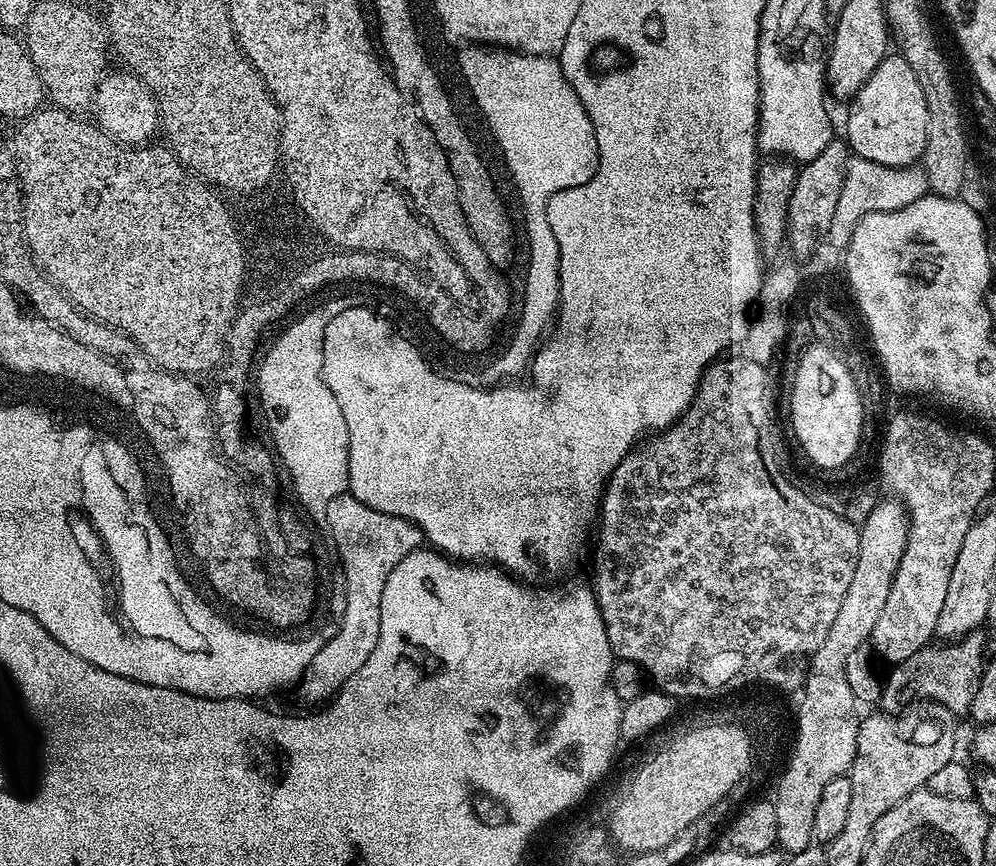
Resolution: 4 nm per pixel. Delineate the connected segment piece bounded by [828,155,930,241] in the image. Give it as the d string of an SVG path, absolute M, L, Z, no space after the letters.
M853 155L848 162L846 182L842 186L842 194L838 198L838 210L828 231L829 237L833 241L835 239L843 241L851 233L852 225L867 212L902 210L902 206L910 206L914 202L918 202L918 198L929 195L929 192L928 179L923 167L891 168Z

